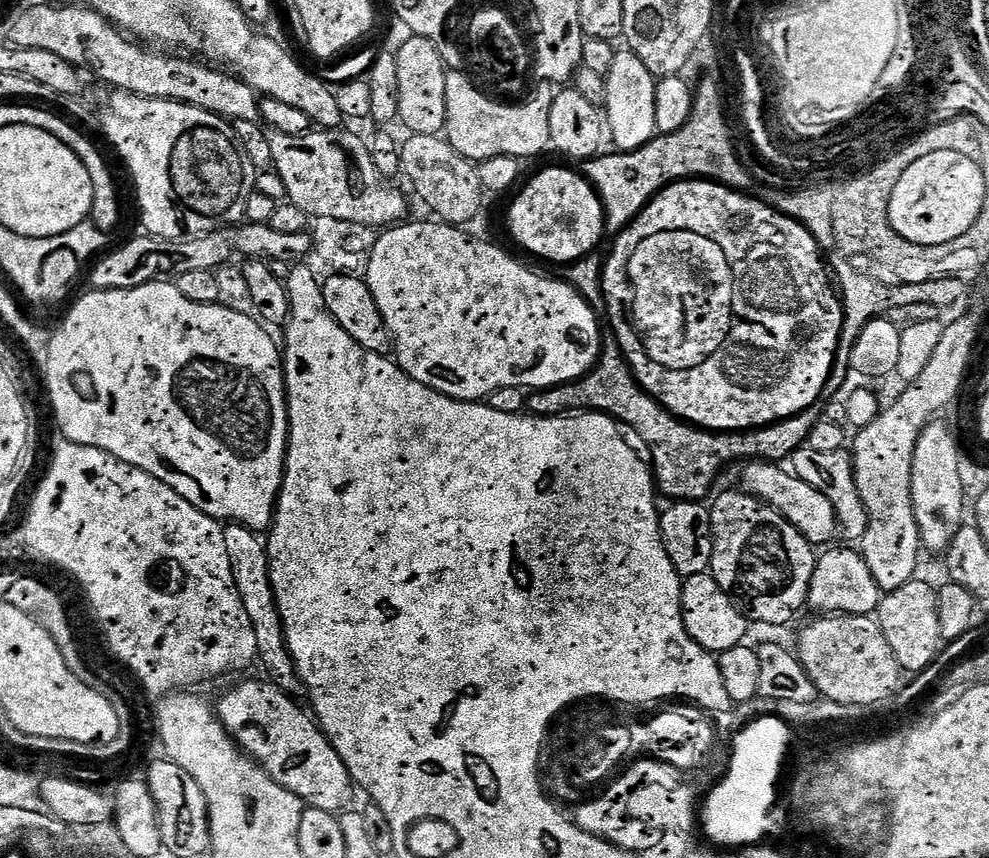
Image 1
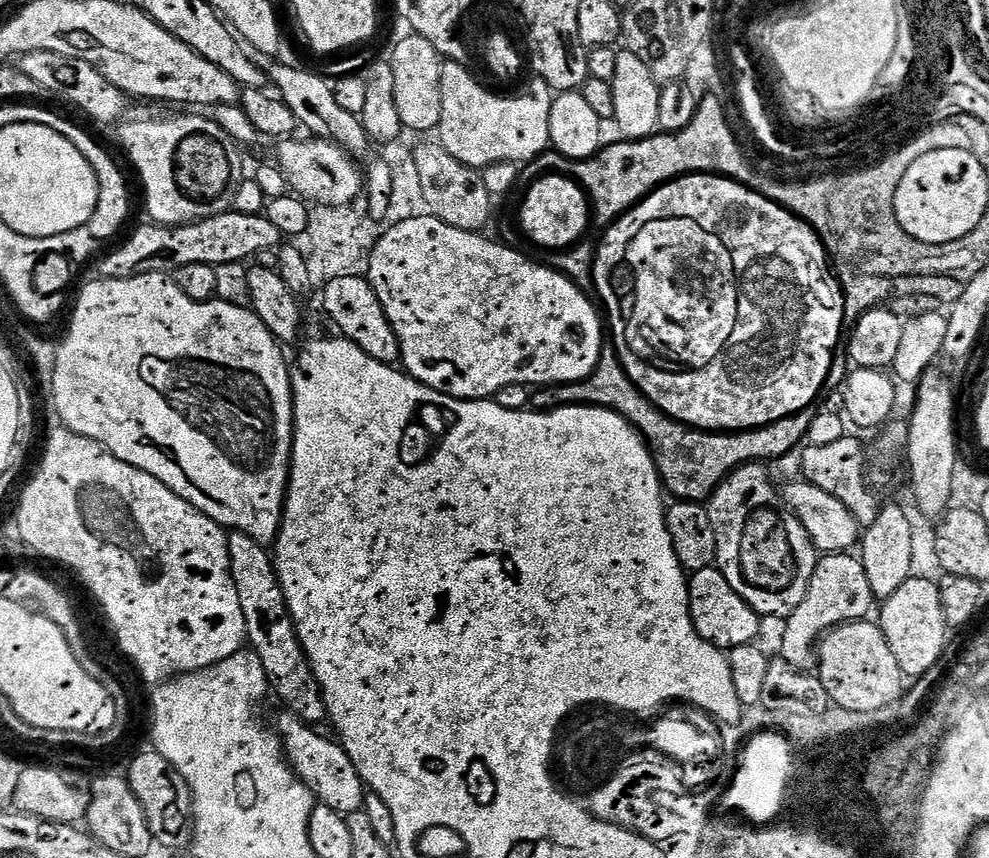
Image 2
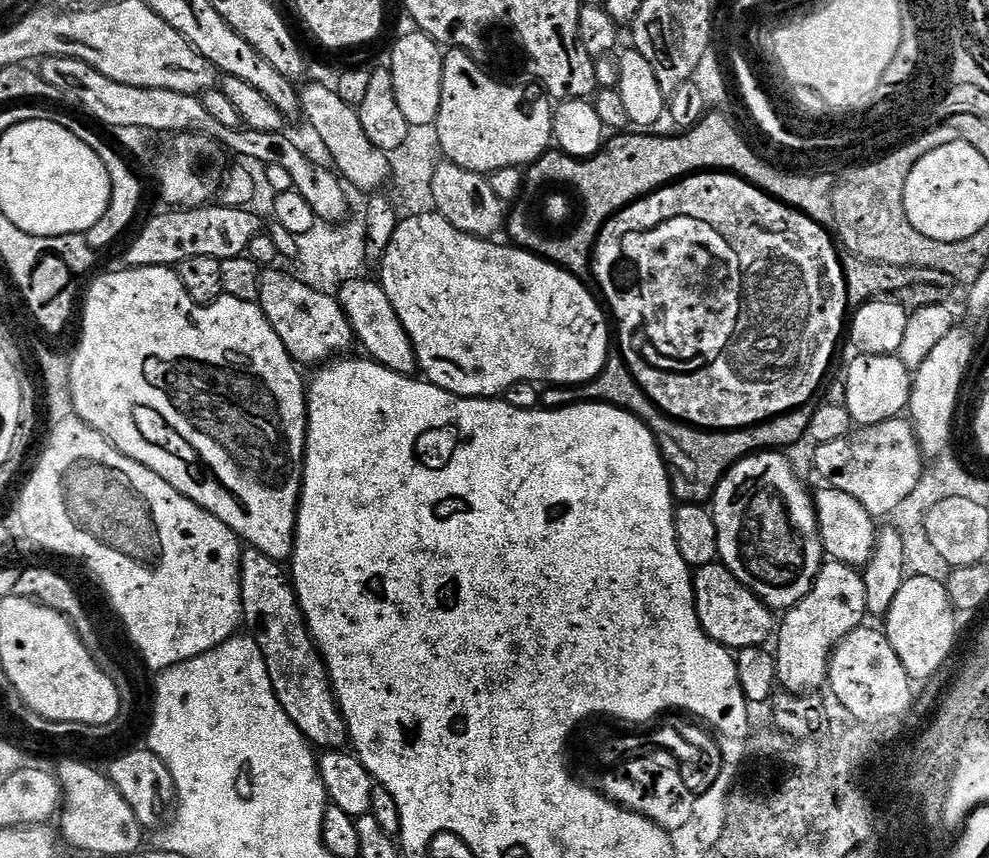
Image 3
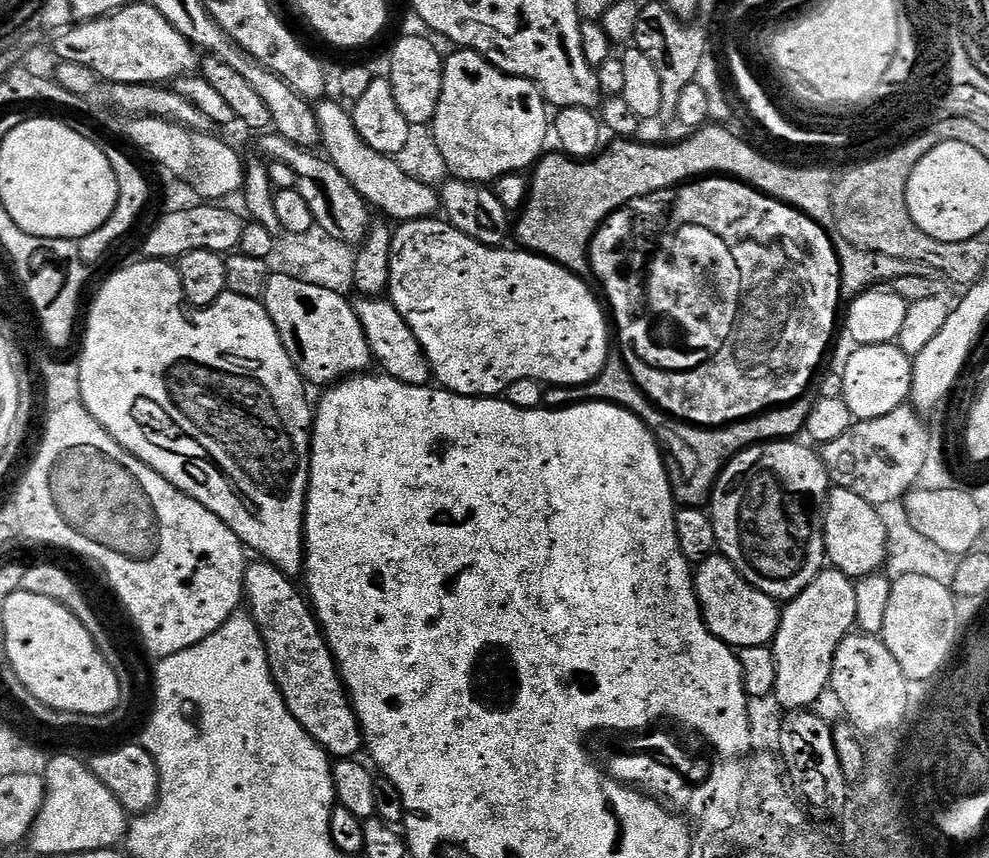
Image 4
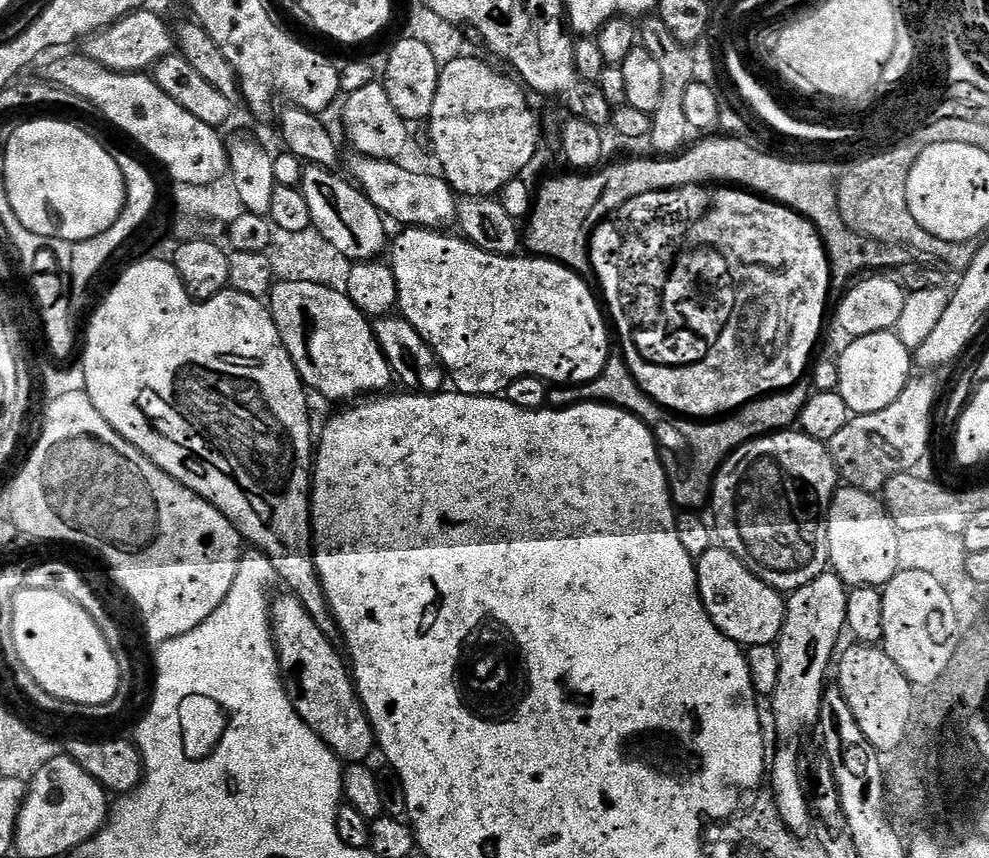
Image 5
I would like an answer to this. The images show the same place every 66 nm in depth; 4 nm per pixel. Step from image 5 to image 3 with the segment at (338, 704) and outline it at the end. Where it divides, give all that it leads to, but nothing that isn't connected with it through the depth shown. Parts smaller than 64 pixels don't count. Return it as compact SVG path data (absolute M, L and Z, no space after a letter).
M245 547L241 551L240 610L243 627L258 650L262 650L274 694L290 722L294 722L309 744L317 749L343 749L349 743L348 728L344 725L340 707L336 705L328 668L304 624L304 615L300 612L289 577L285 569L283 572L280 568L283 567L277 561L257 548Z

